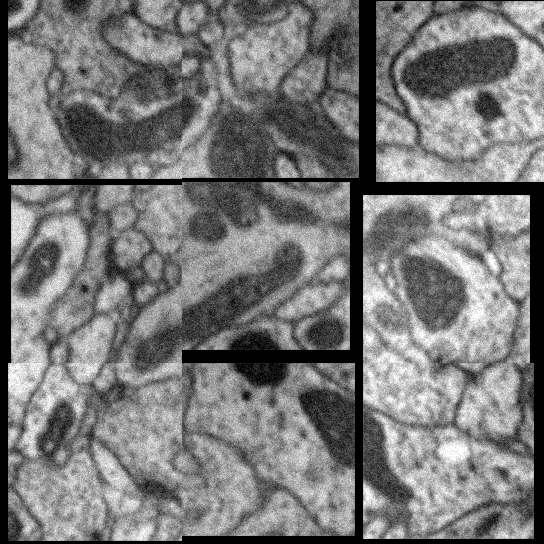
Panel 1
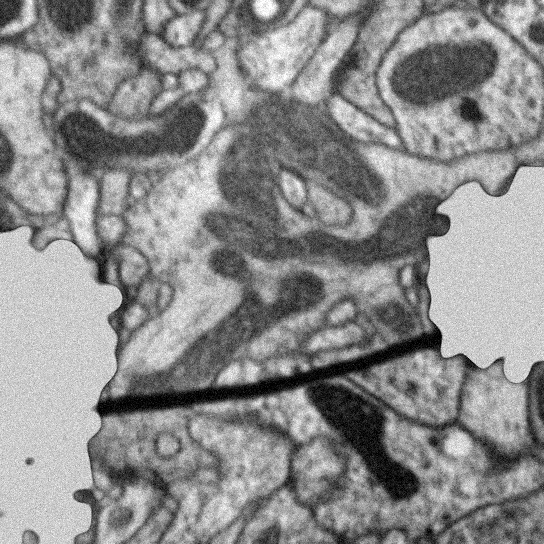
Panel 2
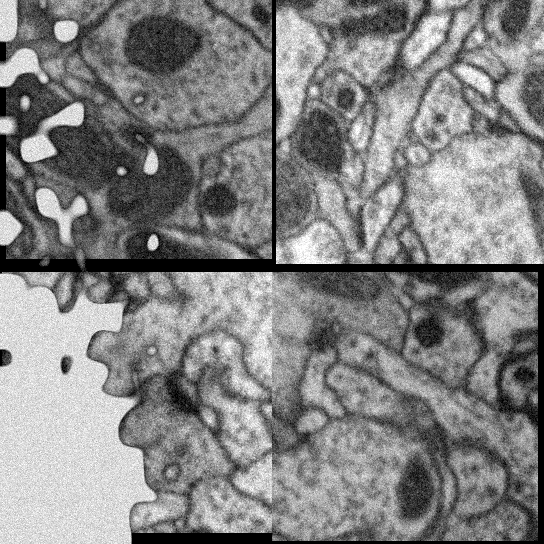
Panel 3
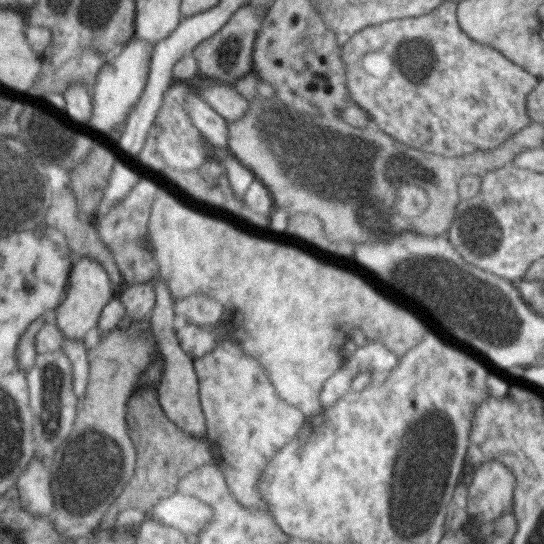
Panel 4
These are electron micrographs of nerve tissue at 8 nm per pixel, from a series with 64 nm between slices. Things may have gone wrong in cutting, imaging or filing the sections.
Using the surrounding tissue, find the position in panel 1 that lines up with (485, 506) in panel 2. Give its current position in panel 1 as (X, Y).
(476, 508)

